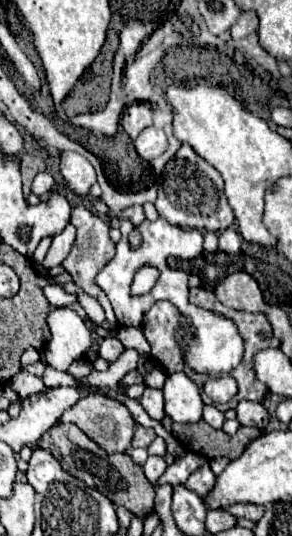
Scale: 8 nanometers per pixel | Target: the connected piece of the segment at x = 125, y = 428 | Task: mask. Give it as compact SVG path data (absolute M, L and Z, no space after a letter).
M82 396L72 408L68 408L62 414L62 422L74 422L82 432L86 432L106 452L126 452L126 448L130 446L132 434L134 434L134 426L136 426L128 408L120 404L118 400L112 400L106 396Z

